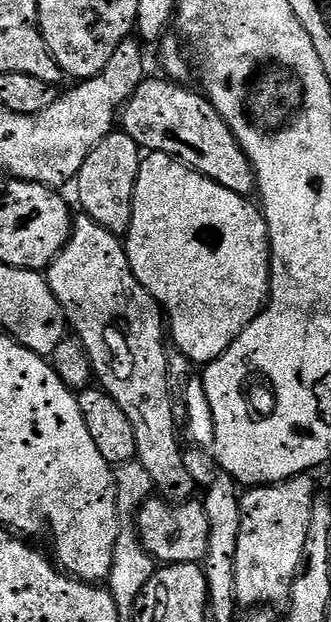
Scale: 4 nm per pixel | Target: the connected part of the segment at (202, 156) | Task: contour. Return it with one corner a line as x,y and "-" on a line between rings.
145,78
124,104
118,117
122,130
142,150
164,152
200,172
206,178
234,190
234,194
251,197
257,191
256,172
248,155
237,142
230,126
220,117
207,96
183,88
171,78

